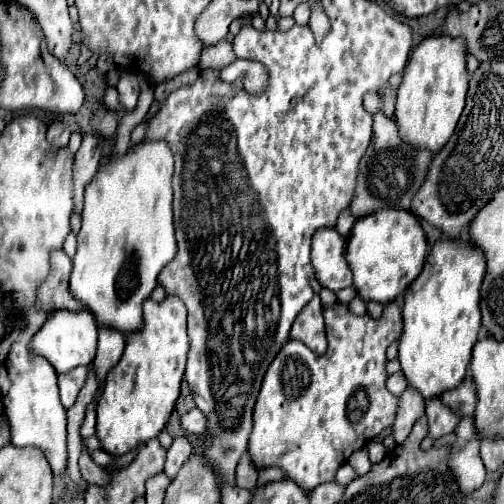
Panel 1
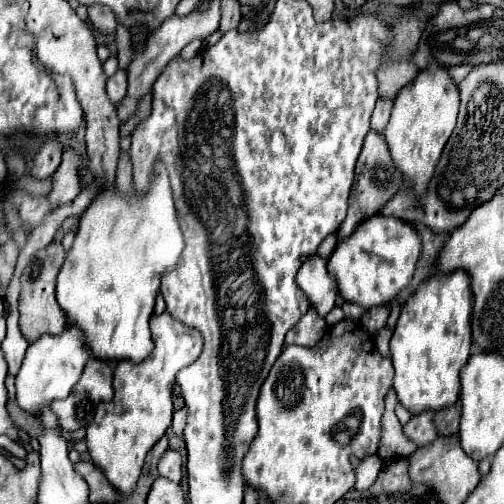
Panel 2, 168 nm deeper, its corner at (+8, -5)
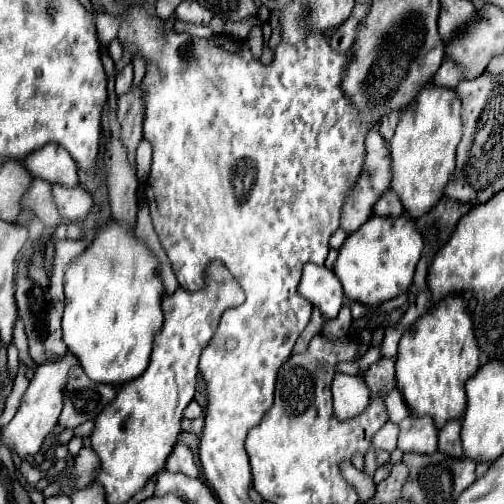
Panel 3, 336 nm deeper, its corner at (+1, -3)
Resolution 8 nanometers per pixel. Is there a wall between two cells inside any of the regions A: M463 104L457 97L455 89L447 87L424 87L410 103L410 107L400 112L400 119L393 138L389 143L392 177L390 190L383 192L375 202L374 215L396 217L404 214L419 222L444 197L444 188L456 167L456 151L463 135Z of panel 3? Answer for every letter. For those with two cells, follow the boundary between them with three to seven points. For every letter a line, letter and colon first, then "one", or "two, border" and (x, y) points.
A: two, border (390, 188), (399, 198), (405, 213)

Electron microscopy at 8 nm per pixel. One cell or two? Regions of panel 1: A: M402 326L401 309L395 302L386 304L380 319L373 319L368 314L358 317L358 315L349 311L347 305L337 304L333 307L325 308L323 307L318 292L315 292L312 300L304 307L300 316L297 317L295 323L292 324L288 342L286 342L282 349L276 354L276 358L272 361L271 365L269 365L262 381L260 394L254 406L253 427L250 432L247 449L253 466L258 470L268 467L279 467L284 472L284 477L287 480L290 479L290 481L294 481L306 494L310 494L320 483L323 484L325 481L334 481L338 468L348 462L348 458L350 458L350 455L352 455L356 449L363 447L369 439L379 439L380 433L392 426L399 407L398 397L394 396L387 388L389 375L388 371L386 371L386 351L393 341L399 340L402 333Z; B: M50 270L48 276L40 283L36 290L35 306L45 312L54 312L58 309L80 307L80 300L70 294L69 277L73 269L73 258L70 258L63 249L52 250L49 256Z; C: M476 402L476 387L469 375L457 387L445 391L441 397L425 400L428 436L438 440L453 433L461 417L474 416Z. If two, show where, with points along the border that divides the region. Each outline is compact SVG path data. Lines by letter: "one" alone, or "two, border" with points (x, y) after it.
A: two, border (325, 308), (322, 313), (326, 347), (321, 354), (314, 352), (297, 339), (289, 340)
B: one
C: two, border (438, 400), (451, 408), (460, 417)

